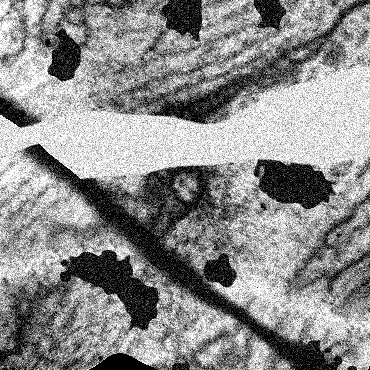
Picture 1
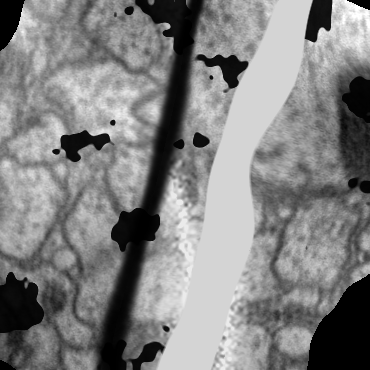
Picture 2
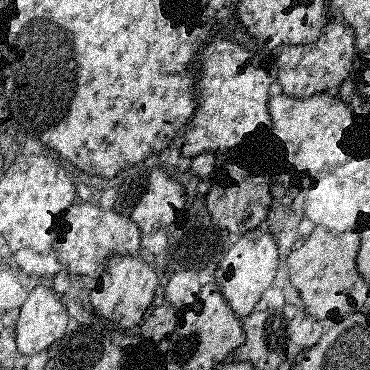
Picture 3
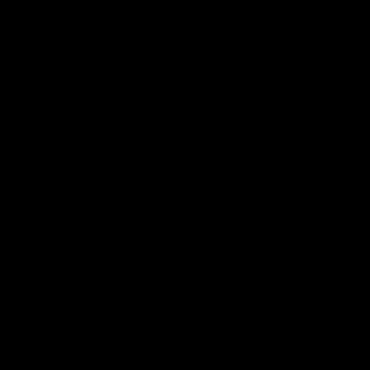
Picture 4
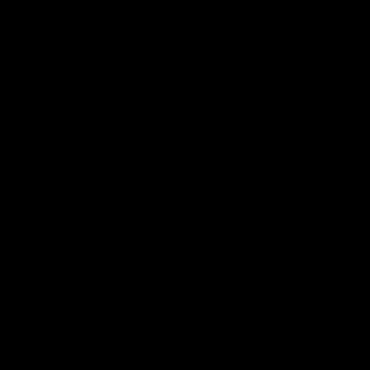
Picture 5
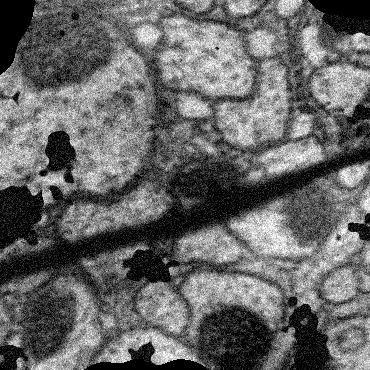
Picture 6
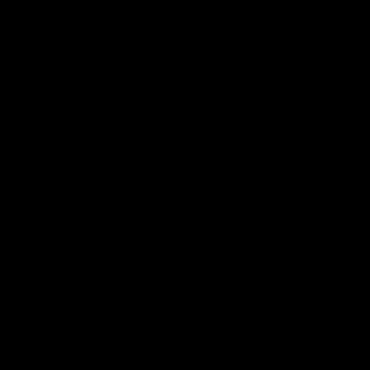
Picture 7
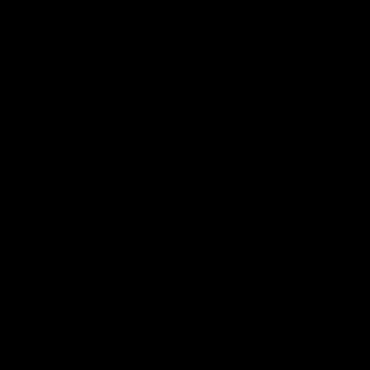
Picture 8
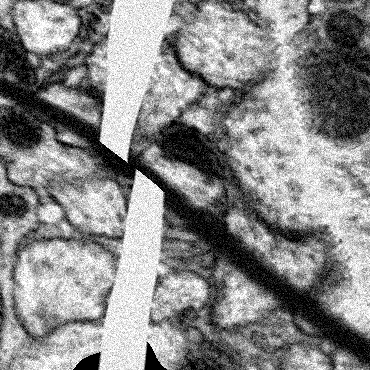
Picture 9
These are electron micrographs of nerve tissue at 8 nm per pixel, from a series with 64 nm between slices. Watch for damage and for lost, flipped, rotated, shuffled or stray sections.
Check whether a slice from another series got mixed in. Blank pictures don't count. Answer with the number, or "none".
1

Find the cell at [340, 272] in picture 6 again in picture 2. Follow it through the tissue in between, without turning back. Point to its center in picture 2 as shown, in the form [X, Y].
[43, 339]

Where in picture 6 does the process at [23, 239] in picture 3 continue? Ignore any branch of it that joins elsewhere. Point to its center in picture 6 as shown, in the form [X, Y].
[213, 57]

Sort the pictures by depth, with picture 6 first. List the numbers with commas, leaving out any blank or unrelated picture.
6, 2, 9, 3

